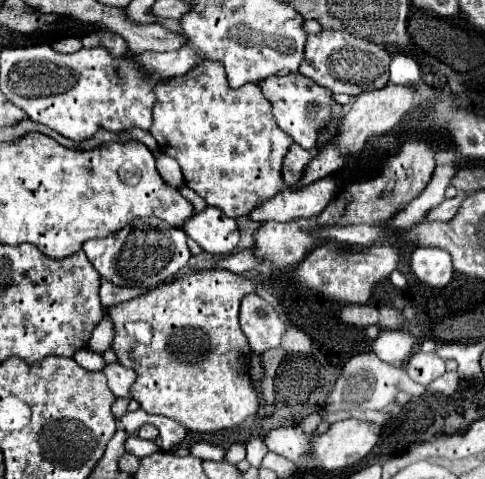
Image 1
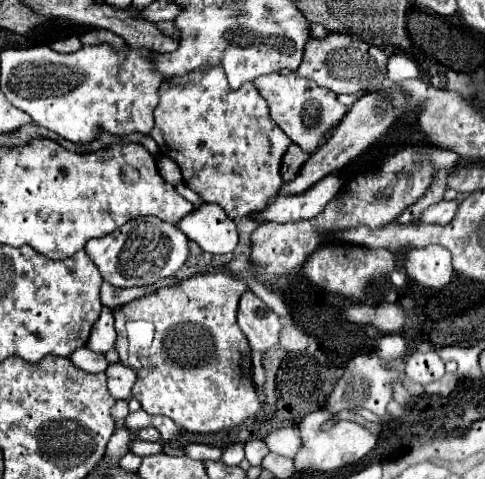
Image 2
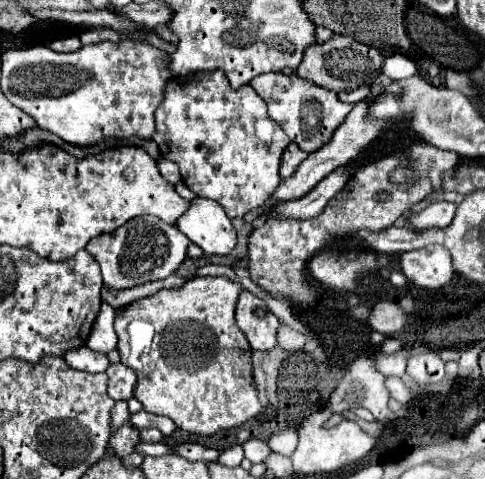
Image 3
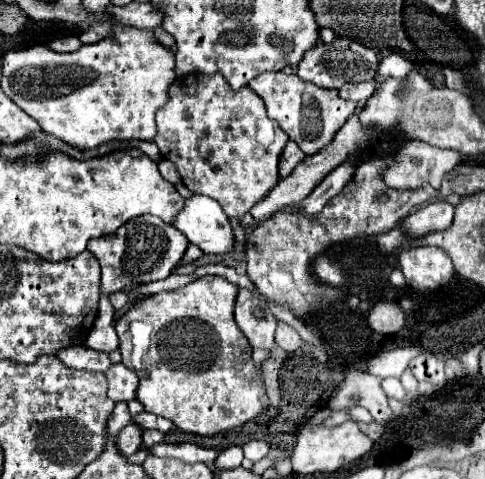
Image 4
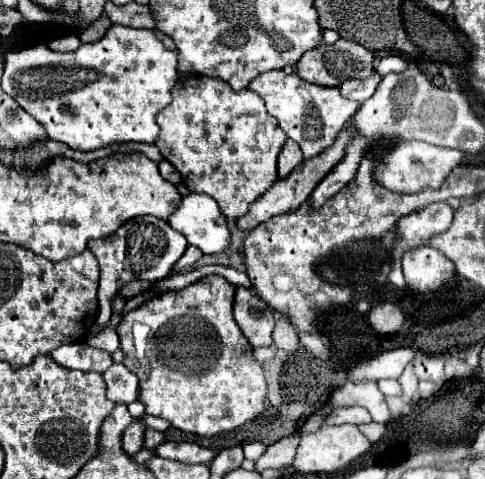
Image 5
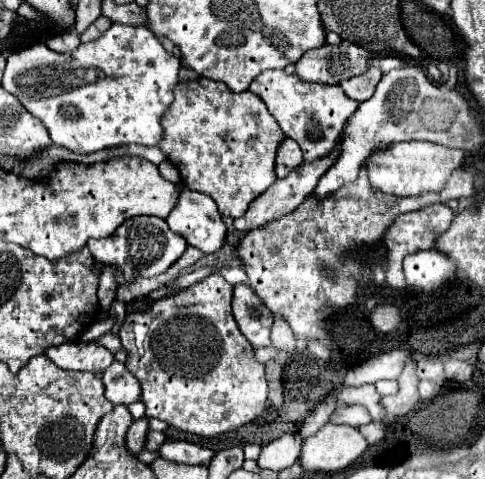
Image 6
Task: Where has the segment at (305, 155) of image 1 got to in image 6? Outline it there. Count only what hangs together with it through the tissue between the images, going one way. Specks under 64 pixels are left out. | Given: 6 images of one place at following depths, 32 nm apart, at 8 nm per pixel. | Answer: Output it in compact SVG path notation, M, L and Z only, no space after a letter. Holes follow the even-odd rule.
M284 138L280 142L280 150L276 154L276 166L274 172L278 178L286 178L294 168L298 168L302 164L302 152L300 146L288 138Z

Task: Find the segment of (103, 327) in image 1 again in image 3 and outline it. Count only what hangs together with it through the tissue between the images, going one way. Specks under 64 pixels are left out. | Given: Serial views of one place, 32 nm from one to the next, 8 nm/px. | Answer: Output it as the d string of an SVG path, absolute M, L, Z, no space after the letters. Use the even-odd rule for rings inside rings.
M102 302L100 314L86 340L88 348L92 348L96 352L104 352L104 354L108 354L110 350L116 350L118 336L114 332L114 316L116 316L116 310L108 302Z

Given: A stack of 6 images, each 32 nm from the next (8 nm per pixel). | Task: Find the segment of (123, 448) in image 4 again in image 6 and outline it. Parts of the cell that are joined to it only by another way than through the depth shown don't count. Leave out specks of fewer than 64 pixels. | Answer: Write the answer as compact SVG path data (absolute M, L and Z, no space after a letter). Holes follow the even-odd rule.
M148 418L134 420L126 434L126 448L134 454L140 454L146 444L146 434L148 434Z

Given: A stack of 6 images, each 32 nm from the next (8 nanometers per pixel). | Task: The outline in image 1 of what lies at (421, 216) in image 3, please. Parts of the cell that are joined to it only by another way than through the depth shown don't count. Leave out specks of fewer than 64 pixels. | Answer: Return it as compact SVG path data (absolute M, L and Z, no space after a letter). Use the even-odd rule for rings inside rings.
M456 196L456 198L452 198L452 200L444 200L444 202L438 204L436 208L432 208L432 210L426 214L424 220L428 220L428 222L448 222L448 220L454 218L454 214L458 212L460 204L462 204L462 198L460 198L460 196Z

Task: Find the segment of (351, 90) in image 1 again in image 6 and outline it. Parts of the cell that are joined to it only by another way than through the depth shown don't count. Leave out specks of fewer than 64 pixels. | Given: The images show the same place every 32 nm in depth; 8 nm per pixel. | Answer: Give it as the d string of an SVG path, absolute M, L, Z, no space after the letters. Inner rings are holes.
M342 40L338 46L324 44L322 48L308 50L296 64L296 74L308 82L324 82L324 84L340 84L352 76L358 76L366 70L370 54Z

